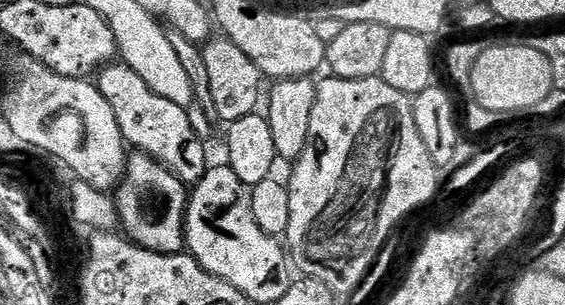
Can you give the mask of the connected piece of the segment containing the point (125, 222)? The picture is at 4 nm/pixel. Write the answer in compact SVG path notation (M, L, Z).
M133 153L124 168L124 178L114 191L123 233L143 250L159 254L178 254L185 249L184 217L190 190L149 154Z

